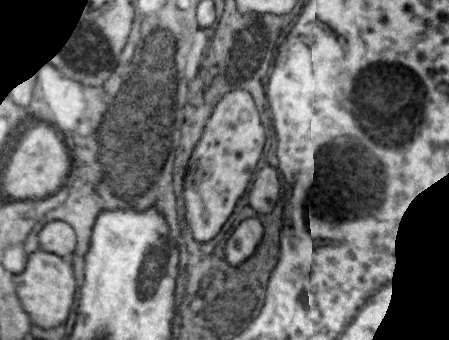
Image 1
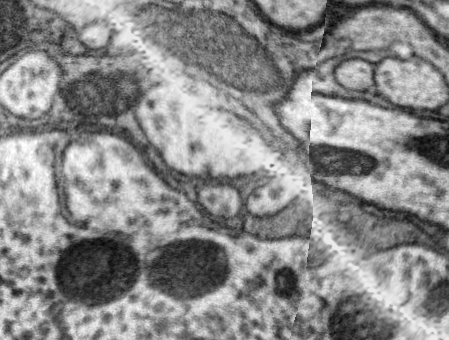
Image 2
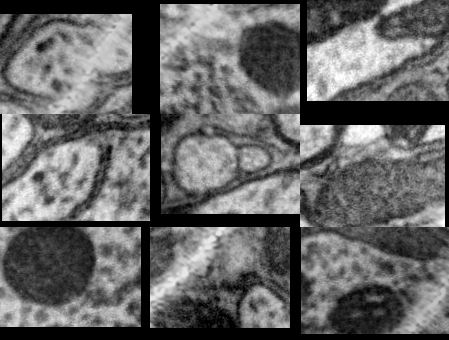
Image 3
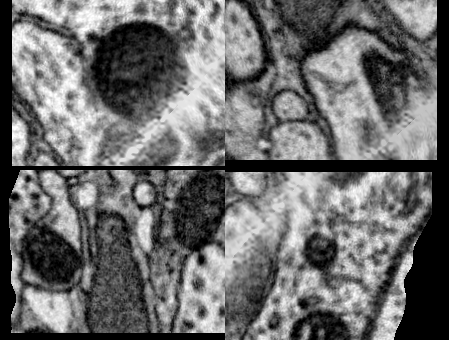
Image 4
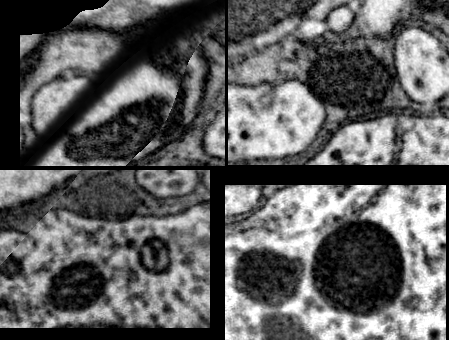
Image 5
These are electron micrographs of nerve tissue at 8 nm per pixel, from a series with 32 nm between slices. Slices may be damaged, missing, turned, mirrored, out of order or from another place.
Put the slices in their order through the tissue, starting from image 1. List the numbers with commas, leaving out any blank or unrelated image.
1, 2, 4, 3, 5

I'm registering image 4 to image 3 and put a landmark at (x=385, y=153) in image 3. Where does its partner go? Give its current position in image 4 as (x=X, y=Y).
(x=83, y=292)

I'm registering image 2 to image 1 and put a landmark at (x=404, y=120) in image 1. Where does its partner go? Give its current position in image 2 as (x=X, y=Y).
(x=102, y=286)

